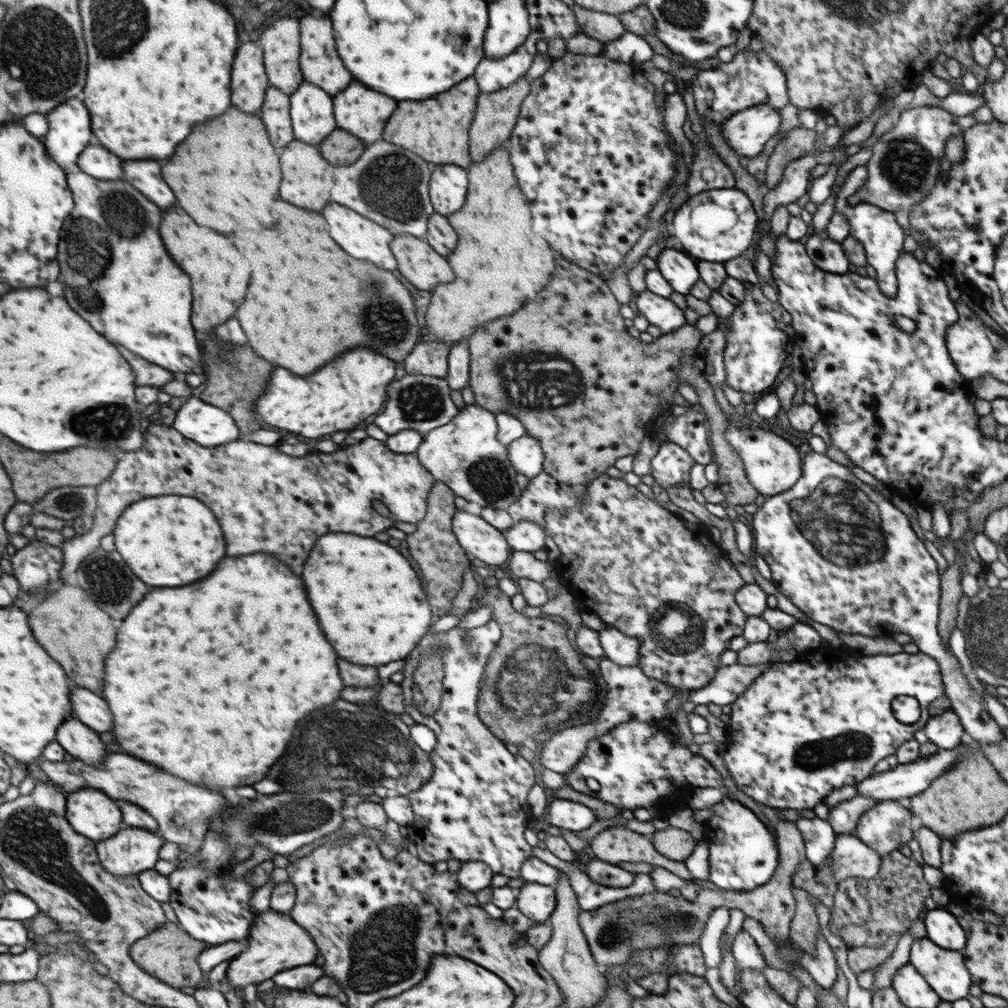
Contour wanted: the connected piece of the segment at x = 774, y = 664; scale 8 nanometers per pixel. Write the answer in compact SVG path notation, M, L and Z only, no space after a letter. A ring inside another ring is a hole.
M922 653L917 654L895 654L891 656L866 656L861 658L851 658L849 655L845 655L845 658L841 658L841 664L839 664L839 658L837 658L837 668L833 670L829 664L797 664L797 662L781 660L775 660L771 662L769 668L766 668L761 676L755 678L754 682L730 704L729 722L726 726L726 741L720 750L720 754L723 760L723 766L729 771L731 780L736 787L744 792L749 798L752 798L755 802L761 802L764 806L769 806L773 809L793 808L793 810L801 810L801 808L812 809L817 803L821 803L824 798L835 788L841 788L841 786L851 786L856 783L861 783L867 775L872 774L874 766L886 756L895 754L896 748L905 741L911 740L919 736L919 733L923 727L926 726L927 718L927 704L933 702L935 698L944 696L944 684L942 679L941 669L938 667L938 661L933 657L926 656ZM905 695L915 698L917 700L919 708L921 709L919 718L913 724L903 724L892 715L890 709L890 700L893 700L896 696Z

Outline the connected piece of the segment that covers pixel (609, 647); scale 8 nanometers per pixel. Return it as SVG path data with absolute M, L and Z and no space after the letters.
M605 626L597 631L602 656L615 664L635 667L638 662L638 642L634 637L625 636L616 628Z

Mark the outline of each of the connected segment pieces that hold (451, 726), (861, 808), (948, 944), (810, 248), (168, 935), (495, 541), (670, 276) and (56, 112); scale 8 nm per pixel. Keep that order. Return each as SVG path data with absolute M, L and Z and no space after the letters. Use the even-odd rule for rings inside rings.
M489 619L479 627L459 631L450 628L447 632L432 634L428 632L419 648L407 655L403 660L405 666L399 672L403 680L399 684L402 688L402 695L405 696L406 704L404 713L411 716L415 723L426 726L436 736L436 745L428 753L433 763L431 778L417 790L406 795L409 804L412 806L413 822L409 826L406 838L411 843L411 851L419 861L433 866L437 862L457 860L460 863L476 861L487 865L494 874L501 874L505 877L517 878L521 876L522 864L534 855L534 850L529 842L523 840L525 832L525 820L529 814L529 805L525 800L529 788L535 784L535 776L531 766L525 762L520 755L509 754L498 739L488 729L485 723L481 723L477 717L475 701L479 694L479 680L483 674L483 668L491 654L495 650L496 643L500 639L499 625ZM433 645L445 645L445 650L440 654L442 659L442 695L436 703L439 708L430 715L421 714L414 707L412 700L412 674L418 664L418 660L424 656L425 648Z
M856 794L851 799L830 806L826 821L836 835L852 834L855 825L858 823L858 818L877 802L879 800L872 800L872 798L865 798Z
M947 905L930 909L921 920L925 925L925 936L929 940L941 948L963 950L967 932L953 907Z
M823 230L813 233L804 245L809 260L821 270L831 274L843 274L849 270L849 261L840 242L831 240Z
M167 922L157 931L152 932L145 939L138 940L131 947L130 953L143 969L151 976L158 977L165 984L175 989L190 987L194 988L205 977L205 971L199 963L199 956L209 948L211 944L197 940L191 936L181 925Z
M457 510L453 516L453 533L465 552L485 564L499 566L509 556L509 546L501 531L497 532L494 525L479 515Z
M666 247L656 258L656 269L673 291L689 297L691 288L700 279L696 262L679 250Z
M75 97L67 103L60 104L47 114L50 129L43 138L43 142L46 144L47 152L51 155L51 158L56 160L63 168L67 168L69 162L77 164L80 154L93 140L93 128L91 128L91 114L89 112L90 109L87 108L84 100Z

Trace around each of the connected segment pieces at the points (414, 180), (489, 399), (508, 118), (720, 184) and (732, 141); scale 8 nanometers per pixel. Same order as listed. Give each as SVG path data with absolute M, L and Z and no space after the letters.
M379 140L379 144L369 144L363 156L359 155L350 165L334 170L332 200L361 216L369 216L393 235L423 238L426 223L433 212L427 196L427 180L435 164L427 164L417 154Z
M560 256L550 282L533 299L529 299L526 304L523 304L511 315L483 323L465 340L470 354L468 387L473 392L475 405L494 414L507 413L517 418L525 427L525 436L531 436L533 440L539 442L542 452L545 454L545 462L542 463L544 472L552 476L559 484L580 487L590 483L599 475L603 475L606 468L614 466L617 458L637 453L640 443L645 438L645 424L649 424L653 406L655 408L665 408L665 406L671 404L671 396L673 396L673 392L677 390L677 384L679 384L680 371L682 370L681 358L683 355L693 352L701 342L702 335L695 324L685 324L671 332L659 335L651 343L643 343L639 342L638 338L631 338L623 328L623 322L621 322L621 316L619 316L619 304L611 296L611 292L605 286L603 279Z
M524 77L509 87L493 91L491 94L479 96L479 112L475 112L475 124L471 124L471 160L479 162L489 150L502 147L510 138L519 116L520 106L525 96L530 92L530 82Z
M686 118L682 125L685 137L696 146L696 152L691 164L691 174L686 179L687 194L697 194L704 190L731 188L735 178L731 170L719 159L707 141L701 141L690 129L690 122Z
M755 105L735 112L719 124L721 135L743 162L759 154L769 136L779 130L777 109L771 105Z

